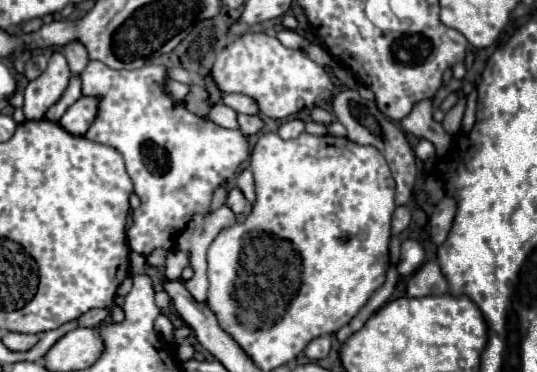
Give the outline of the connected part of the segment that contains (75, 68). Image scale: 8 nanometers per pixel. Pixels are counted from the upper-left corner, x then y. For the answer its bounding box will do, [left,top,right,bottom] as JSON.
[61,43,89,75]

